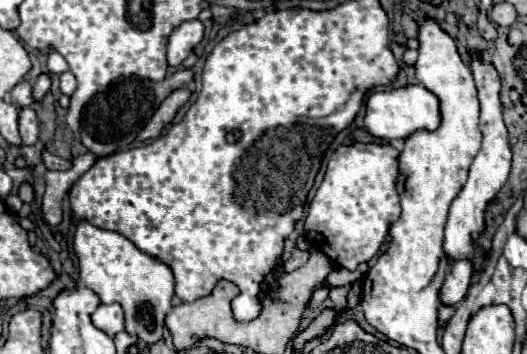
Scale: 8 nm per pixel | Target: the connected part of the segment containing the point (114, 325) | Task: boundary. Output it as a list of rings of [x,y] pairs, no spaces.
[[[100,304],[92,314],[92,322],[112,338],[124,330],[124,310],[120,304]]]

